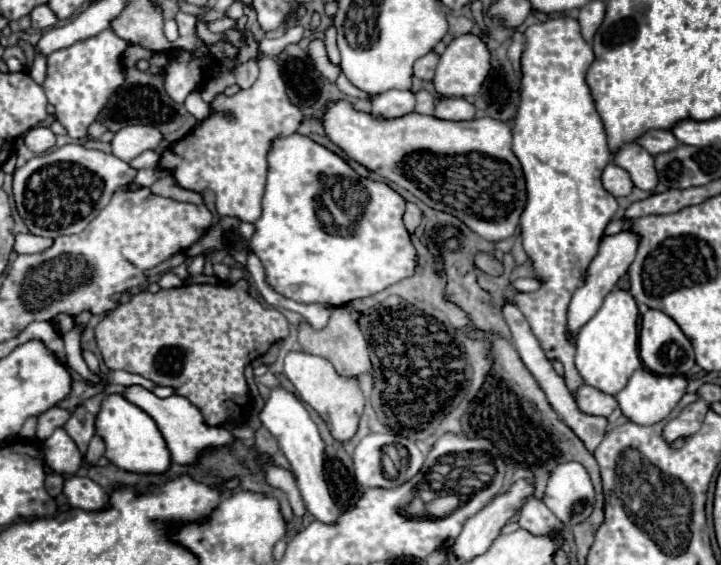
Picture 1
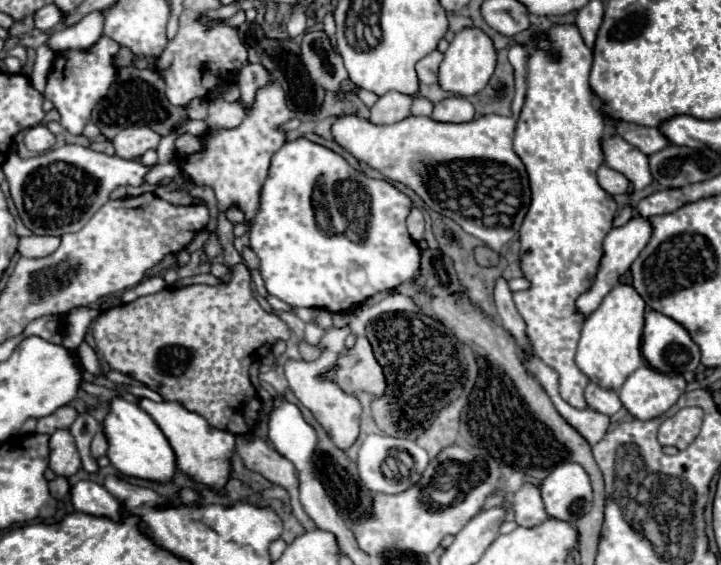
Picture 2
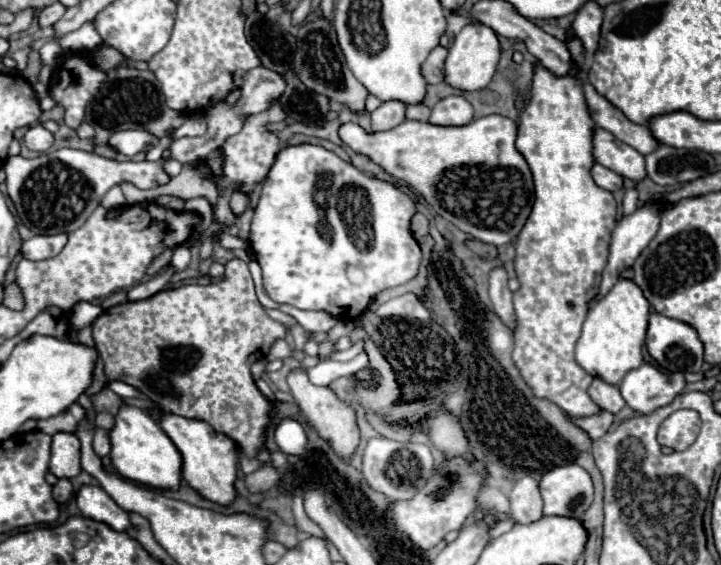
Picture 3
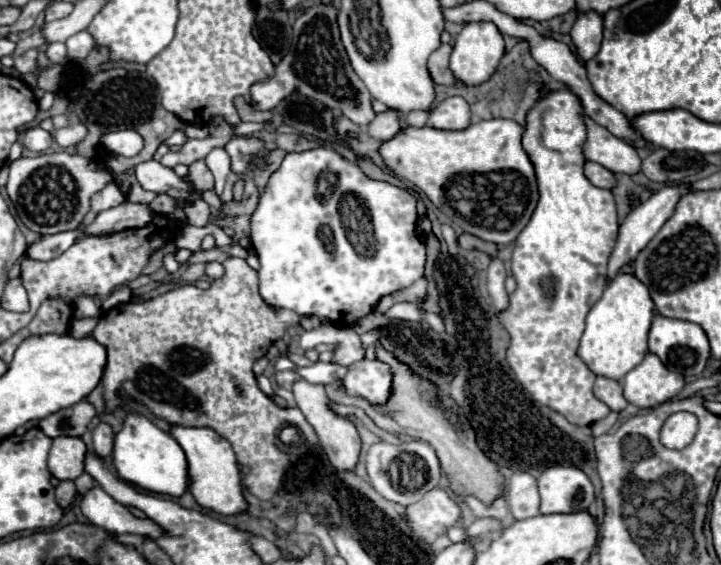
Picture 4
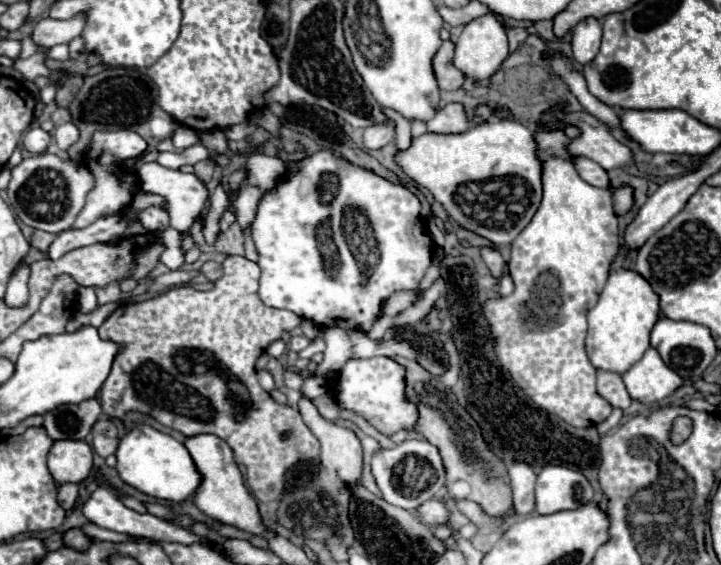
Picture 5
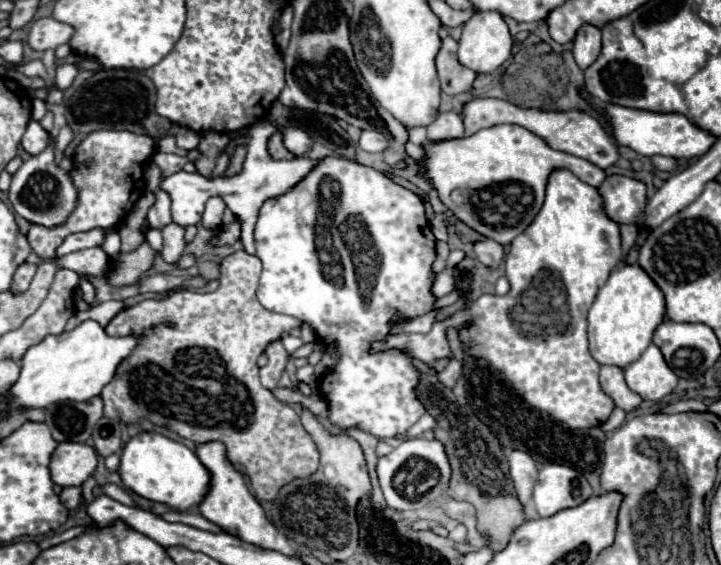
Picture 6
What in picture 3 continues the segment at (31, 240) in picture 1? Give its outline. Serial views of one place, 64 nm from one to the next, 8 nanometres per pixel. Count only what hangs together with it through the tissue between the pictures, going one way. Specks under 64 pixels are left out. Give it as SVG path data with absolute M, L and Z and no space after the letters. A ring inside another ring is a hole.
M68 234L58 236L34 236L22 244L22 256L28 260L48 260L58 256L58 252L66 246Z

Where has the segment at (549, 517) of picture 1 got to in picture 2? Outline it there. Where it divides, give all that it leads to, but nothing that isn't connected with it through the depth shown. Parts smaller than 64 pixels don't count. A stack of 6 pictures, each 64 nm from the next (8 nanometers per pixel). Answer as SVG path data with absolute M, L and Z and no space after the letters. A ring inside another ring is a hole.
M526 482L522 484L514 494L512 494L512 512L514 512L514 520L520 526L536 526L542 524L542 520L546 520L546 510L542 504L542 496L538 486Z

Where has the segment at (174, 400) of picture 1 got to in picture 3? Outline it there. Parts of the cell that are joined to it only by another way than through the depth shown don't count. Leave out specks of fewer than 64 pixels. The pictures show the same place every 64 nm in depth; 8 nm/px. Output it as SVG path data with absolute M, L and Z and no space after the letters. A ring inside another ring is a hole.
M162 414L160 426L182 454L182 476L188 482L188 486L210 502L216 502L220 506L232 506L236 500L234 482L238 470L236 444L202 420L188 420L174 414Z

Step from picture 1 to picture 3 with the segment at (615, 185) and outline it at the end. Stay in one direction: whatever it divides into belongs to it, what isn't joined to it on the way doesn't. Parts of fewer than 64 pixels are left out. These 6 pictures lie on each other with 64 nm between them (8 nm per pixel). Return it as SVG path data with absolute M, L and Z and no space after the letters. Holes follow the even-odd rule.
M594 164L592 166L592 178L594 178L594 182L600 188L610 190L610 192L622 188L622 176L616 174L616 172L612 172L612 170L608 170L608 168L604 168L602 164Z

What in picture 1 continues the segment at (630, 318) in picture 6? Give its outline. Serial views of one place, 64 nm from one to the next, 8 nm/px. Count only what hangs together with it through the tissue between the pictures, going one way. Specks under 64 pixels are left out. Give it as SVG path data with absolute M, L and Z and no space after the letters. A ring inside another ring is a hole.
M614 288L606 298L602 308L580 328L576 338L576 370L586 384L606 392L618 394L632 372L642 366L638 356L638 302L628 290Z

